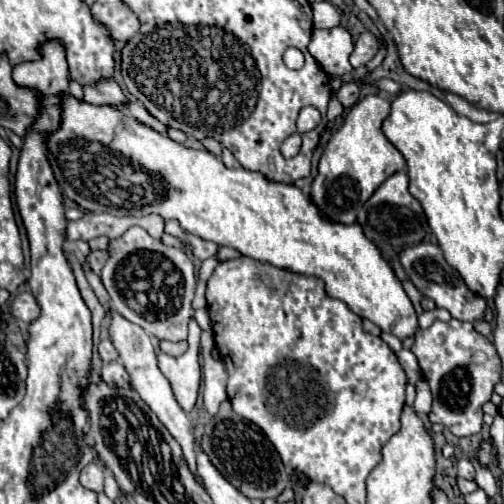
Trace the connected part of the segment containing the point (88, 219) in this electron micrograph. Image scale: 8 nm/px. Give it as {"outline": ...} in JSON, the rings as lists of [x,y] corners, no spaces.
{"outline":[[[88,212],[76,222],[66,224],[66,240],[92,240],[96,236],[108,236],[110,240],[120,238],[130,226],[142,226],[152,236],[152,214],[136,218],[136,216],[112,216],[112,214],[96,214]]]}

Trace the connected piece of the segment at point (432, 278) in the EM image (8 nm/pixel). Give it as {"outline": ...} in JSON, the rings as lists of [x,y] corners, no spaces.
{"outline":[[[420,242],[416,246],[406,248],[400,254],[400,262],[402,262],[406,274],[410,276],[412,284],[424,296],[432,298],[436,302],[436,308],[446,308],[452,314],[452,318],[462,320],[462,322],[476,322],[476,320],[484,318],[484,312],[486,312],[484,298],[480,298],[478,294],[474,294],[474,292],[470,292],[466,288],[462,276],[444,260],[444,254],[442,254],[442,250],[436,244],[432,244],[432,242]]]}

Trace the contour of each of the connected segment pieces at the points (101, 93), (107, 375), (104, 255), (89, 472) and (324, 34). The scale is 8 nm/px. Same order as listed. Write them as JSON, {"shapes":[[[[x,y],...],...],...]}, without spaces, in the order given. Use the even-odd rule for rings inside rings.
{"shapes":[[[[108,78],[108,80],[96,80],[96,84],[84,86],[84,100],[90,104],[114,104],[124,106],[126,96],[122,94],[120,86]]],[[[110,362],[110,364],[104,364],[102,370],[100,370],[100,376],[106,384],[112,384],[116,388],[122,388],[128,384],[128,372],[126,368],[120,364],[120,362]]],[[[92,250],[88,256],[86,256],[86,266],[94,272],[94,274],[100,274],[102,266],[106,264],[108,260],[108,250]]],[[[88,464],[82,474],[80,474],[80,484],[88,490],[94,490],[94,492],[102,492],[102,484],[104,484],[104,474],[100,470],[100,466],[96,464]]],[[[336,26],[330,30],[314,30],[308,44],[308,52],[320,64],[320,68],[332,76],[342,76],[352,70],[348,56],[354,50],[352,36],[346,28]]]]}

